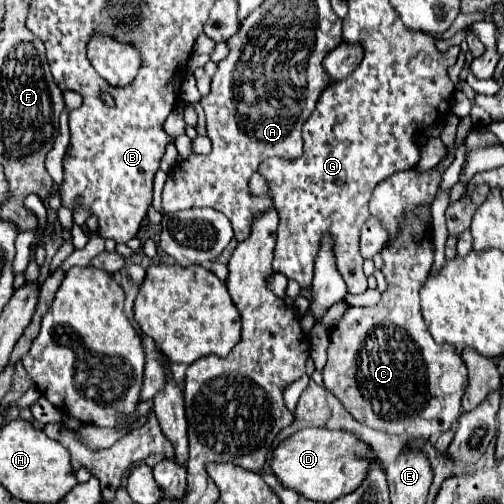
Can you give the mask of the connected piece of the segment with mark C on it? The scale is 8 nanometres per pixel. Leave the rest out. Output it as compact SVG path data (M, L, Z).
M409 169L383 179L375 187L373 197L369 201L369 209L371 215L379 217L385 229L389 231L389 243L381 251L383 257L381 273L385 275L387 289L375 307L347 309L345 317L335 325L335 329L331 329L327 365L323 367L323 385L343 403L343 407L353 415L355 421L371 429L399 435L409 441L431 441L441 433L445 433L447 429L451 429L453 423L457 423L457 419L461 417L461 397L467 387L467 369L463 359L455 349L451 349L451 345L435 345L421 317L419 291L425 285L433 263L433 241L431 227L423 225L413 215L413 207L431 201L435 197L439 181L441 181L439 175L431 173L415 175L415 171Z

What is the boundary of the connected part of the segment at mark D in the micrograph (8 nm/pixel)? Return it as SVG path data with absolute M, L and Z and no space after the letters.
M301 429L275 449L271 469L285 487L299 491L303 497L317 503L333 503L365 481L375 457L373 447L349 431Z

